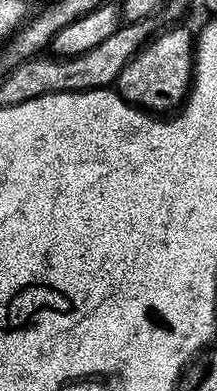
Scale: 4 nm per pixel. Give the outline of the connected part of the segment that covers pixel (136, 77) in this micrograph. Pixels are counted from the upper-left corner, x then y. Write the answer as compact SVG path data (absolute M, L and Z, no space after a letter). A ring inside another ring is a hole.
M167 28L163 33L152 35L119 72L117 91L124 100L156 114L167 114L178 109L193 83L193 57L196 37L187 28Z

